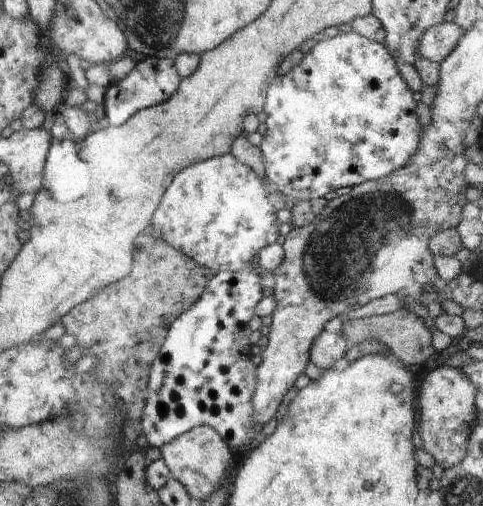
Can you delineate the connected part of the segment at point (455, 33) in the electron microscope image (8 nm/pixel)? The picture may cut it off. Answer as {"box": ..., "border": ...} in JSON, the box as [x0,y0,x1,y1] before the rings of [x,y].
{"box":[417,21,465,62],"border":[[[445,21],[431,26],[423,32],[423,36],[419,40],[417,55],[421,59],[443,62],[453,52],[453,48],[457,46],[457,42],[461,40],[463,34],[465,31],[453,22]]]}

